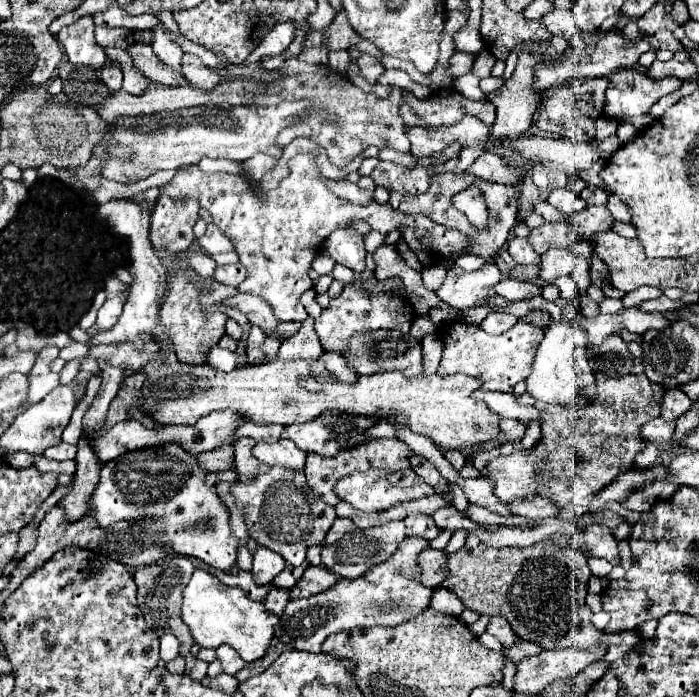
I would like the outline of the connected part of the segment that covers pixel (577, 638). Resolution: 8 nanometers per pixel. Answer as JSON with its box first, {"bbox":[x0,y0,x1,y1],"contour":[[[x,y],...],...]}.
{"bbox":[439,531,639,663],"contour":[[[469,531],[465,547],[449,555],[447,577],[439,587],[453,591],[465,609],[479,615],[503,615],[521,641],[537,643],[545,651],[603,647],[605,655],[601,661],[613,663],[639,643],[639,633],[605,633],[593,627],[593,613],[585,605],[589,579],[587,557],[577,547],[559,547],[553,541],[543,541],[525,549],[495,549],[485,545],[475,531]]]}

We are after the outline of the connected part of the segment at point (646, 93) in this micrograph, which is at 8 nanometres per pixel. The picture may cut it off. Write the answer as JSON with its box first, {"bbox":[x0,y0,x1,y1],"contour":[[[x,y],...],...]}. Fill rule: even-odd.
{"bbox":[603,69,682,119],"contour":[[[617,69],[609,77],[603,111],[617,119],[645,115],[659,97],[678,90],[682,83],[676,77],[651,79],[647,77],[647,69]]]}

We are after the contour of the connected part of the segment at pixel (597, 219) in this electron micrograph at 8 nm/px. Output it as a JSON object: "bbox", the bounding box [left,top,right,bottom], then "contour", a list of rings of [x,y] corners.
{"bbox":[569,205,613,241],"contour":[[[587,205],[577,215],[569,215],[569,221],[575,233],[587,241],[593,233],[607,231],[607,227],[613,223],[613,217],[605,205]]]}

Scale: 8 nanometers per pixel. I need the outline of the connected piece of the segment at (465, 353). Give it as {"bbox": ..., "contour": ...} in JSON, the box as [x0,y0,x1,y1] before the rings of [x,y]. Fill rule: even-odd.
{"bbox":[437,317,543,393],"contour":[[[521,317],[515,327],[511,327],[503,335],[489,335],[479,327],[465,325],[455,321],[441,335],[443,342],[443,357],[437,369],[437,375],[447,377],[455,373],[463,373],[481,381],[483,391],[505,391],[513,393],[513,387],[527,379],[531,373],[531,361],[539,341],[543,339],[543,327],[533,325],[525,317]]]}

